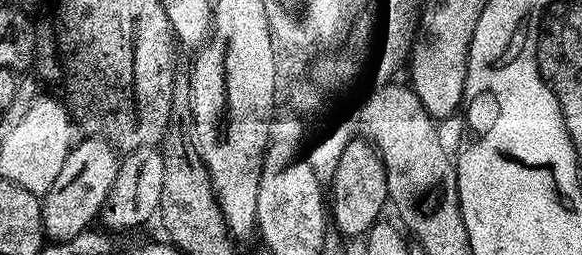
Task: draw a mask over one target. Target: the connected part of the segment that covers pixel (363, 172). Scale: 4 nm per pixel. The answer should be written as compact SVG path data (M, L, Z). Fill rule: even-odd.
M361 139L346 140L343 147L343 155L339 155L339 167L335 167L331 178L331 184L328 186L327 197L331 202L331 225L333 225L342 238L349 237L364 238L369 232L369 228L382 220L381 213L387 209L389 201L389 192L387 191L387 175L381 162L381 156L368 142Z

